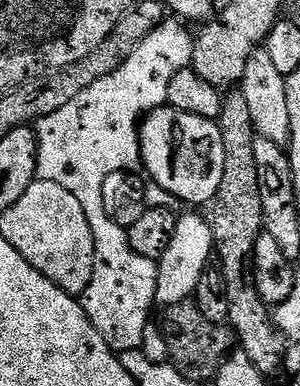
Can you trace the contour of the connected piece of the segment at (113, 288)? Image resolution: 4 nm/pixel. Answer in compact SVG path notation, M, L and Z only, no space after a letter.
M166 17L119 70L107 74L107 78L99 78L83 94L75 94L63 110L55 110L55 114L47 114L47 118L35 124L38 177L59 182L59 186L71 190L91 222L97 261L83 300L91 324L108 348L118 354L141 348L151 322L149 315L157 304L158 261L131 250L129 233L109 217L107 206L103 206L103 194L111 178L136 173L133 171L142 167L141 121L146 114L166 105L171 79L193 62L194 37L187 28L180 19Z

